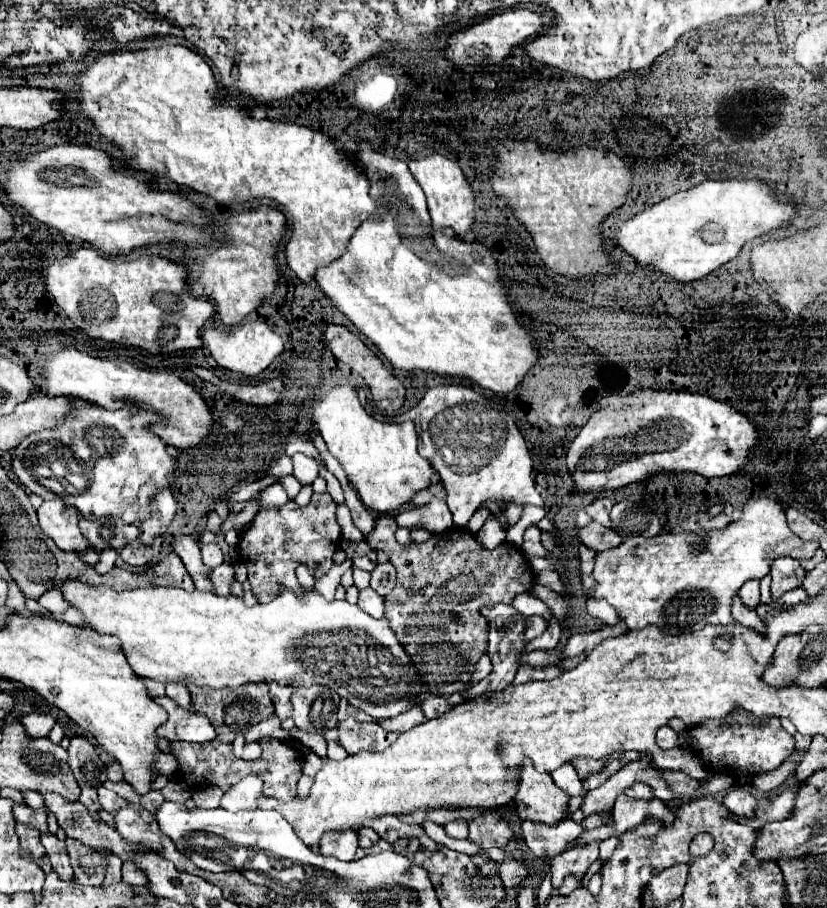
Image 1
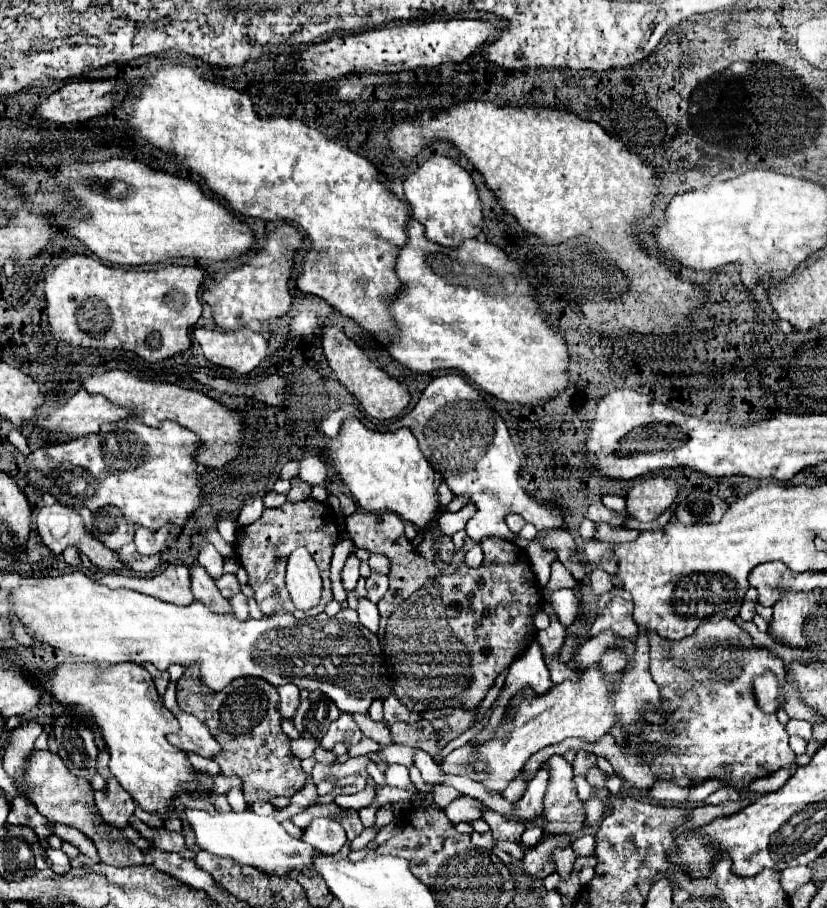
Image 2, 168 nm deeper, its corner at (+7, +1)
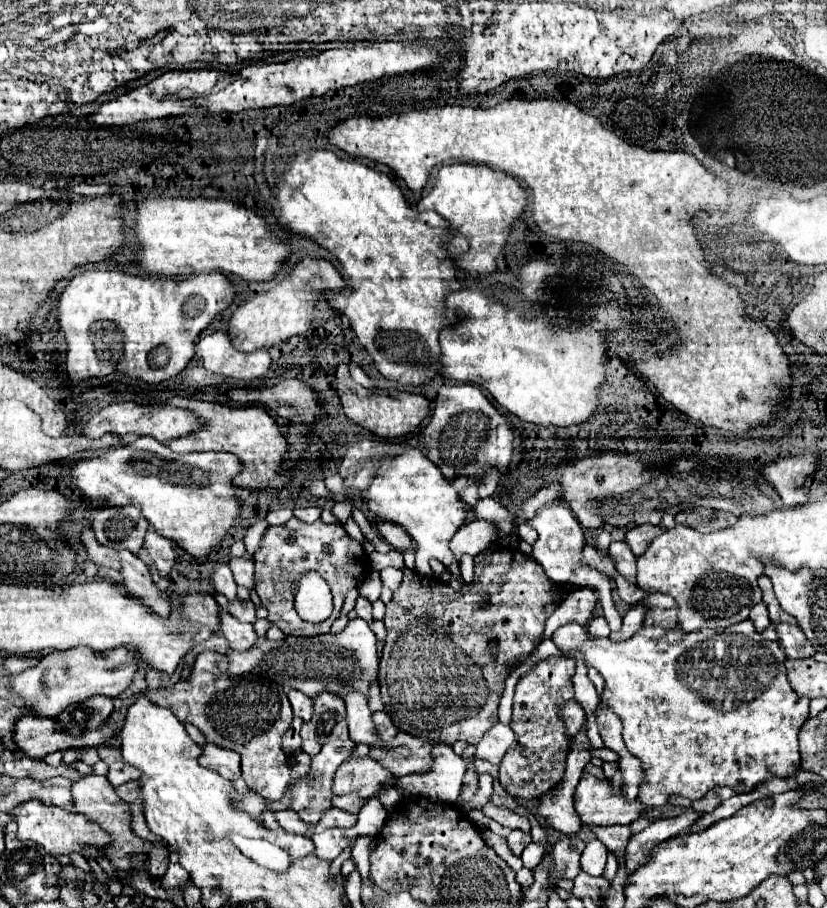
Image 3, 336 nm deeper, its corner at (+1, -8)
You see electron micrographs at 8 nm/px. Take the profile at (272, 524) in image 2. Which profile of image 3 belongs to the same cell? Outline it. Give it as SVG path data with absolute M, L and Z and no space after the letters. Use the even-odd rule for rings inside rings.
M292 517L286 525L270 525L262 537L260 549L254 553L254 579L256 579L256 593L260 597L260 603L268 609L268 621L282 629L286 635L314 635L314 633L326 633L334 619L340 615L344 595L348 589L358 587L362 577L368 573L368 555L362 551L360 543L352 541L342 525L328 525L322 519L314 523L304 523L296 517ZM308 569L318 571L326 583L332 589L334 595L334 611L332 615L318 625L306 623L298 617L294 609L294 591L300 575Z

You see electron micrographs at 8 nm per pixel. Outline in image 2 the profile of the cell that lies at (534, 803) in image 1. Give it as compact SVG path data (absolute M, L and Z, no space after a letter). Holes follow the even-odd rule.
M552 756L550 764L550 784L544 796L544 818L554 822L584 822L584 802L572 788L572 764L562 756Z

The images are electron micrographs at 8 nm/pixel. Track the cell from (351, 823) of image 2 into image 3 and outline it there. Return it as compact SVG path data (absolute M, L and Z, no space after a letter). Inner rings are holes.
M336 807L328 809L322 819L316 823L316 831L322 831L326 827L354 827L356 825L356 815L350 815L346 811L340 811Z

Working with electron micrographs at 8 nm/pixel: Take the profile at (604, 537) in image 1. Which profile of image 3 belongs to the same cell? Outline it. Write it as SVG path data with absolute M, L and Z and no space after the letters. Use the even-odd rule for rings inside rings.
M640 525L640 527L634 527L626 533L626 543L630 545L632 553L634 555L642 555L646 551L646 547L652 543L654 537L658 537L664 529L662 527L654 527L654 525Z

